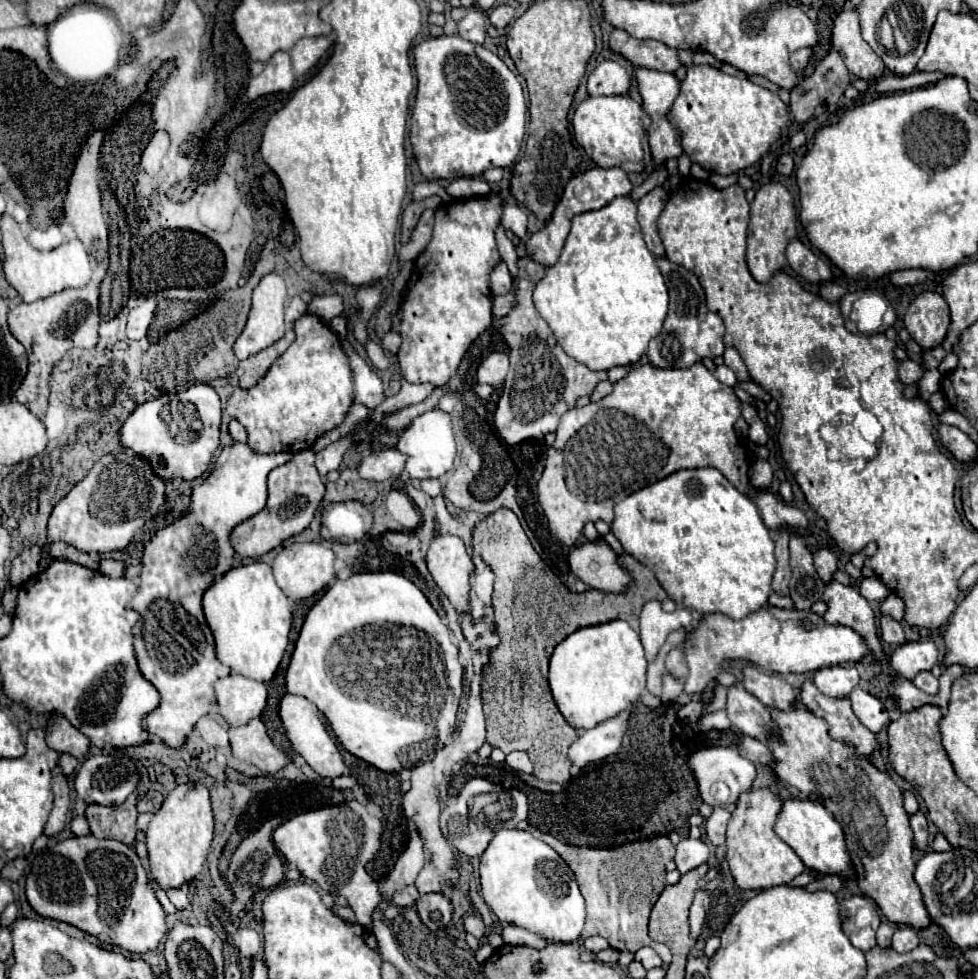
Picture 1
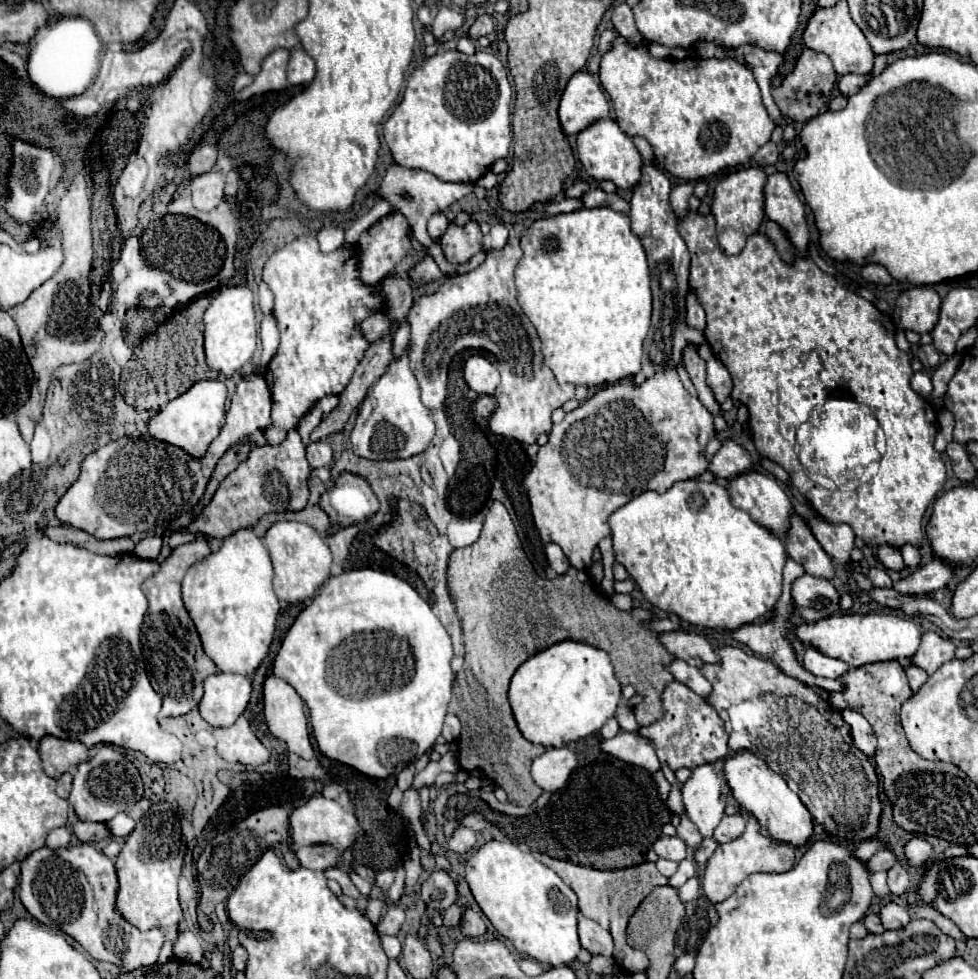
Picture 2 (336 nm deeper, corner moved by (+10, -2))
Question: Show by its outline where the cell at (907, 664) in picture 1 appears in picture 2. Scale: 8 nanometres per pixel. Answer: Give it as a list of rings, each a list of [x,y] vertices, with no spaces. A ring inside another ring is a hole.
[[[925,631],[921,637],[921,645],[917,653],[909,659],[909,663],[933,675],[943,663],[953,659],[953,653],[955,653],[955,643],[951,639],[943,639],[933,631]]]

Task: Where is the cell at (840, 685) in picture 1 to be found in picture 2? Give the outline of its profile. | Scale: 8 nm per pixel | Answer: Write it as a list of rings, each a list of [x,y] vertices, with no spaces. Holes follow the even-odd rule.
[[[807,647],[805,657],[803,657],[803,665],[809,673],[813,673],[817,677],[829,677],[829,679],[839,679],[849,671],[849,665],[845,661],[831,659],[813,647]]]

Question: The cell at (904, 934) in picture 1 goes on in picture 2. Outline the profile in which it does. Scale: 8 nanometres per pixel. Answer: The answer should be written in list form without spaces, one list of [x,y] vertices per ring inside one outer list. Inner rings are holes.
[[[887,903],[887,905],[881,909],[879,917],[881,917],[883,927],[889,929],[889,931],[901,929],[901,927],[905,927],[905,925],[911,921],[907,909],[901,907],[901,905],[897,905],[897,903]]]

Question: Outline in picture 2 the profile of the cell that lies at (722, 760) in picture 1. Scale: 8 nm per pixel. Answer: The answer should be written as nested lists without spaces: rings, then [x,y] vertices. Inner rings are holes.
[[[711,763],[691,769],[691,777],[683,783],[683,805],[703,837],[711,837],[725,815],[723,783]]]

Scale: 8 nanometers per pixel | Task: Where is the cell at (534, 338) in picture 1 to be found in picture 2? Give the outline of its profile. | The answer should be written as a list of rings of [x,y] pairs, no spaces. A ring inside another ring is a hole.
[[[511,237],[507,245],[499,251],[489,251],[483,265],[473,269],[465,275],[455,275],[451,279],[445,279],[445,283],[433,293],[419,297],[409,315],[407,323],[411,325],[411,369],[419,381],[421,387],[421,401],[423,405],[433,413],[443,407],[445,395],[447,395],[447,379],[441,379],[441,369],[447,369],[451,359],[463,351],[463,349],[487,349],[499,359],[499,371],[501,371],[501,383],[495,391],[497,409],[489,419],[489,429],[495,435],[503,435],[509,439],[517,439],[521,443],[535,443],[539,435],[551,431],[551,413],[561,407],[565,401],[575,397],[575,385],[559,385],[551,369],[543,363],[541,353],[541,339],[527,319],[527,315],[517,305],[517,293],[513,283],[513,271],[523,257],[523,251],[519,247],[519,239]]]

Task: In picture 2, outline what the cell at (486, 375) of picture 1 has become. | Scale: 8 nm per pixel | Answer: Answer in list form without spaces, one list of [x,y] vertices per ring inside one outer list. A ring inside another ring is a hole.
[[[469,357],[465,363],[465,381],[479,395],[493,395],[499,385],[499,371],[485,357]]]

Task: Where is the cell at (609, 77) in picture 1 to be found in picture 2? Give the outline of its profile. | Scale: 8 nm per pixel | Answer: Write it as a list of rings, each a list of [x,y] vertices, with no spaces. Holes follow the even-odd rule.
[[[577,71],[567,83],[559,105],[559,121],[565,135],[577,135],[607,115],[609,103],[597,77],[589,71]]]

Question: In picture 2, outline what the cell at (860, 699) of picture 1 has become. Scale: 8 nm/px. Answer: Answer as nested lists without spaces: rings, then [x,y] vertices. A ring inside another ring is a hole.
[[[841,711],[845,723],[851,725],[851,737],[855,741],[855,747],[861,749],[863,753],[867,753],[867,757],[871,757],[875,753],[875,747],[877,747],[877,739],[875,739],[875,733],[871,729],[871,725],[867,723],[867,719],[855,711]]]

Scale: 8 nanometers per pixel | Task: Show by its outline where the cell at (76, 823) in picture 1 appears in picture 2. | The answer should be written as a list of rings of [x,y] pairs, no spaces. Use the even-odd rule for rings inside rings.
[[[57,827],[47,835],[47,843],[45,845],[49,849],[61,849],[61,847],[67,847],[69,841],[71,841],[71,831],[67,827]]]

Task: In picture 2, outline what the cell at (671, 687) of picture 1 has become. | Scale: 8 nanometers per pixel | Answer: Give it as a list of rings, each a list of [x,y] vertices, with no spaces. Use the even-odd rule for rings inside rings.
[[[679,681],[669,683],[663,691],[663,709],[665,709],[663,719],[649,727],[641,727],[639,735],[651,739],[657,745],[659,761],[667,761],[673,771],[679,767],[691,769],[695,765],[713,763],[729,753],[727,745],[729,737],[723,729],[721,717],[703,697],[693,693],[689,687],[685,687]]]

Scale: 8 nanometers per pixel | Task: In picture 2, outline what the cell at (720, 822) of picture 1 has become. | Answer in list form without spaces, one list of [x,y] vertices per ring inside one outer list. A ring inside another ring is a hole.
[[[737,813],[737,815],[723,815],[721,823],[713,831],[713,839],[717,843],[727,843],[727,841],[739,837],[745,831],[745,825],[747,825],[747,821],[745,821],[745,817],[741,813]]]

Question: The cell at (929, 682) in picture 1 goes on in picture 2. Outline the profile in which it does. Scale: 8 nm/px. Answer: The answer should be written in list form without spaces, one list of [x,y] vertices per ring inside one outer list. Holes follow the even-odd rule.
[[[911,665],[911,667],[907,667],[907,679],[909,679],[909,687],[911,687],[911,691],[915,693],[915,691],[927,681],[927,673],[925,673],[923,669]]]

